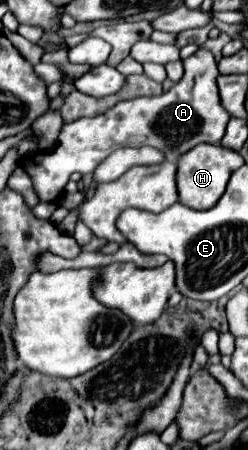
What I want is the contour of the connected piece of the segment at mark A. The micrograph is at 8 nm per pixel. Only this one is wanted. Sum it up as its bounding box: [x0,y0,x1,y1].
[21,48,231,202]

